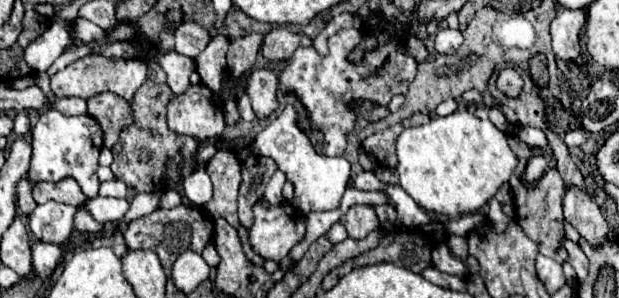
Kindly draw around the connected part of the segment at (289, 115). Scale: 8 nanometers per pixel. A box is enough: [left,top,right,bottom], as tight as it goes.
[249,104,351,214]

